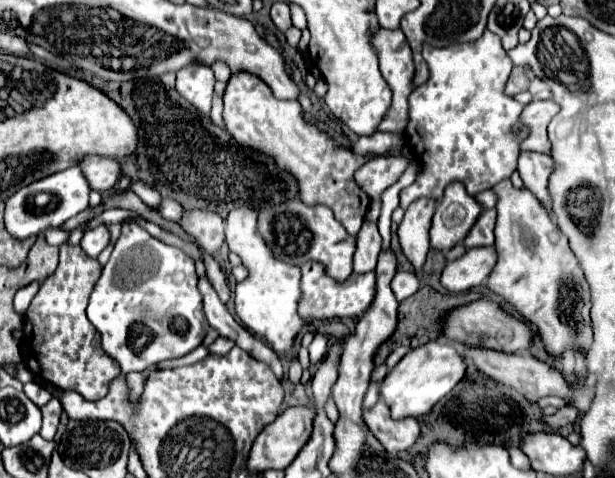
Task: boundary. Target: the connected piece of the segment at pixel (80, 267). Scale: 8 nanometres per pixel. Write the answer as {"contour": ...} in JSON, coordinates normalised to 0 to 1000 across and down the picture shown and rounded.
{"contour":[[[111,506],[94,515],[98,552],[81,586],[65,594],[62,615],[52,623],[49,644],[39,657],[39,686],[33,707],[33,732],[39,762],[55,787],[78,778],[85,795],[88,778],[104,782],[104,816],[124,816],[140,837],[169,833],[176,820],[179,795],[195,782],[192,762],[166,736],[159,720],[159,695],[140,665],[140,640],[153,590],[163,582],[166,556],[156,540],[140,536],[133,515],[117,515]]]}

